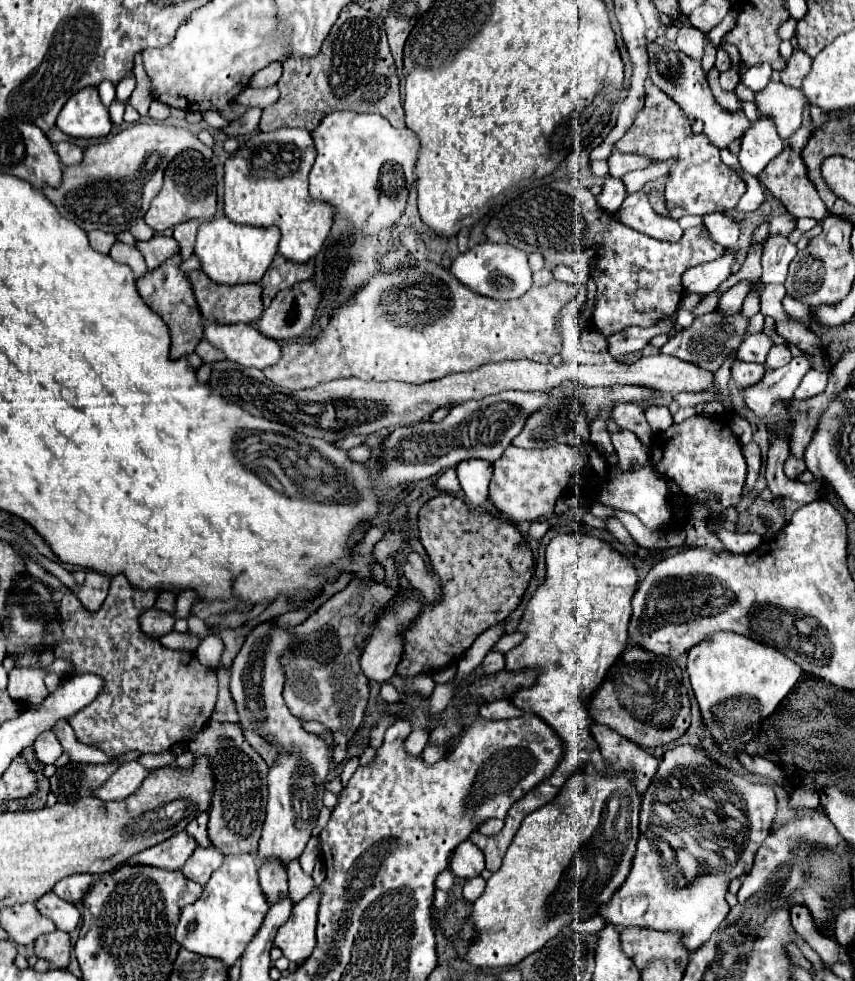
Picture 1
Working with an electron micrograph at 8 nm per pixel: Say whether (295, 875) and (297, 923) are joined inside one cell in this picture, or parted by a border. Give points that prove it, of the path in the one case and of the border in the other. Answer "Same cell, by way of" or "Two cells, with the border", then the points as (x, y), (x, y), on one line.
Two cells, with the border (293, 904), (297, 904), (298, 902), (300, 902), (300, 900), (302, 900), (302, 898), (305, 898), (315, 887)

